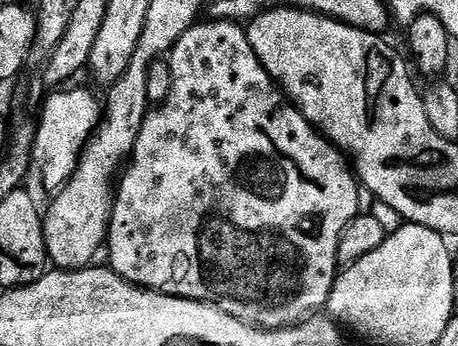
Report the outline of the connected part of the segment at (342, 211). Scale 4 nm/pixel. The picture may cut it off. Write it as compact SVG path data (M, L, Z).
M204 19L191 25L172 48L167 62L173 77L170 95L166 95L161 105L149 108L144 116L136 146L132 148L132 156L114 193L106 242L107 264L112 272L126 278L131 285L157 289L171 297L205 301L234 315L234 319L244 321L247 325L257 325L259 329L289 329L292 325L307 321L327 306L328 296L338 276L338 243L346 227L361 212L362 189L357 174L350 168L345 154L300 114L299 108L288 100L284 90L272 80L266 67L262 67L258 55L254 55L254 47L250 47L250 39L243 24Z

